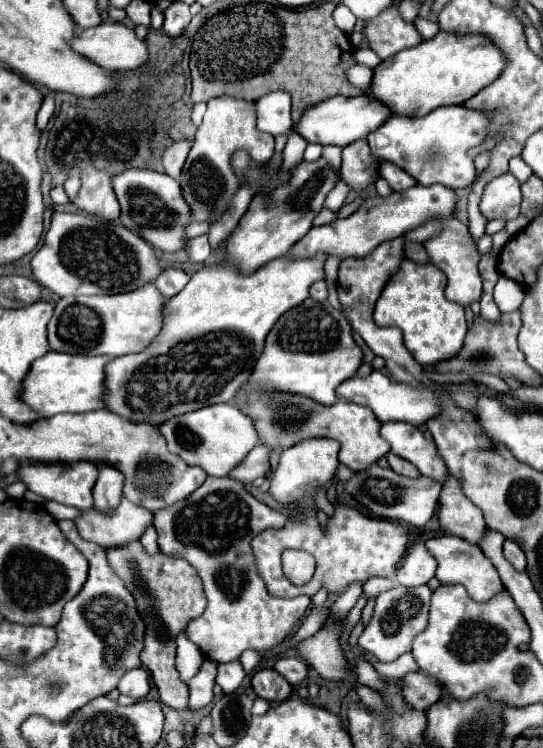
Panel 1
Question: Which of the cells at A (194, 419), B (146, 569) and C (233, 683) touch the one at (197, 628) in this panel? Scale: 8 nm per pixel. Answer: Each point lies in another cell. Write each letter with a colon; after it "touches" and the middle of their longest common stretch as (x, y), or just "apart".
A: touches (217, 476)
B: touches (199, 579)
C: touches (228, 662)

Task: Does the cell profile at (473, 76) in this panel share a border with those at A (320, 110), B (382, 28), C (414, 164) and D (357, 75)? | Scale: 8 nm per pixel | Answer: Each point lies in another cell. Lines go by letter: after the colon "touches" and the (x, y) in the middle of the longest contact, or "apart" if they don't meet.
A: touches (381, 101)
B: touches (403, 50)
C: touches (429, 112)
D: touches (371, 81)

